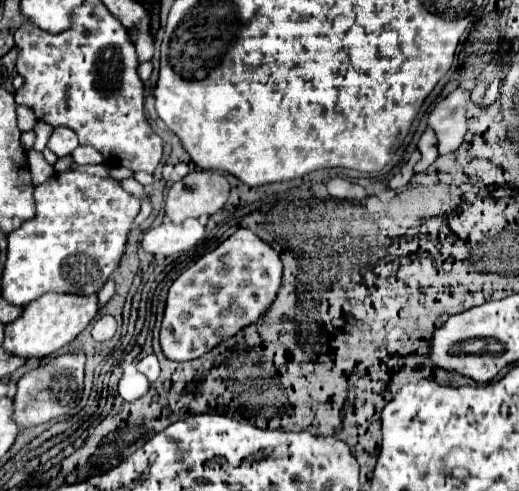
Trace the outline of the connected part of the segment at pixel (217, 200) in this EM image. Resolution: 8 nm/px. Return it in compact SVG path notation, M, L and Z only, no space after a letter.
M193 171L173 183L165 199L165 217L181 223L187 217L209 217L223 209L229 197L229 181L217 171Z

